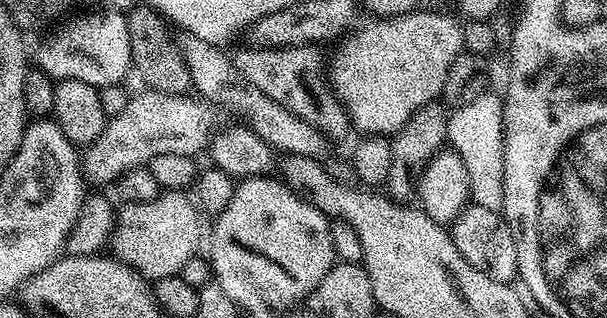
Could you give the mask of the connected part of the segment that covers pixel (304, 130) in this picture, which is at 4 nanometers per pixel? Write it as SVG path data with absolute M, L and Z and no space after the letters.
M186 38L182 42L183 58L189 67L190 79L194 92L211 104L222 108L227 107L237 114L254 132L263 139L272 149L284 154L305 155L306 157L320 158L324 156L329 146L328 138L317 131L311 124L305 123L299 116L293 115L285 107L274 101L263 91L249 83L234 63L234 58L225 53L220 46L206 43L205 40Z

